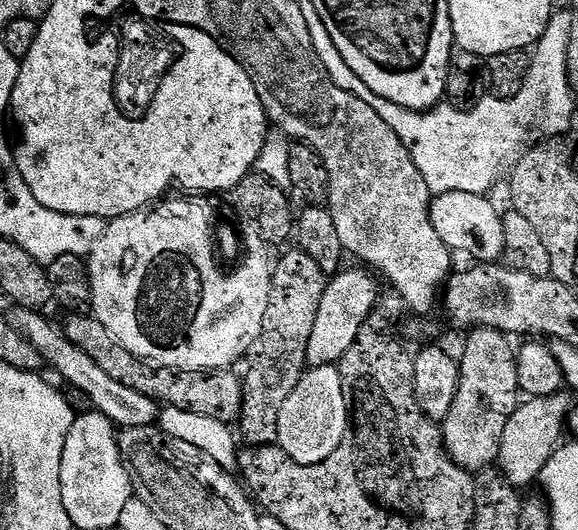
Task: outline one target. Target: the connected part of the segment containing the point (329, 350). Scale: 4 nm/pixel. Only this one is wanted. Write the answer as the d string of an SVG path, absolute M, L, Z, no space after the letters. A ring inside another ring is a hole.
M363 268L347 269L336 273L325 284L322 303L318 303L318 319L314 319L314 332L311 333L310 343L306 347L306 359L313 369L340 362L346 351L354 347L354 339L362 323L366 323L368 316L377 308L375 281L377 278Z

